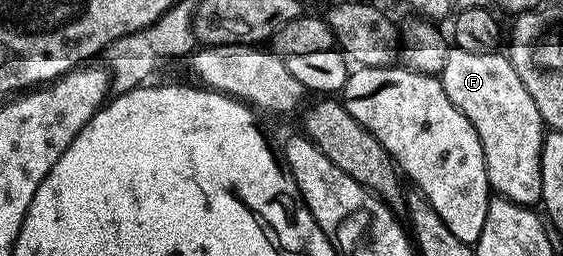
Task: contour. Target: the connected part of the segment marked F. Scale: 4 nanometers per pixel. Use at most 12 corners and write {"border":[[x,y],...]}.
{"border":[[450,48],[439,80],[490,190],[536,206],[547,126],[500,52]]}

